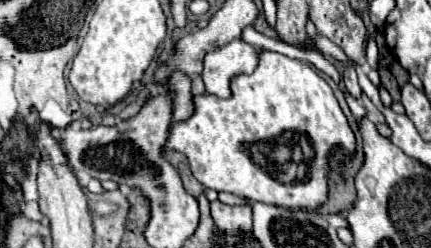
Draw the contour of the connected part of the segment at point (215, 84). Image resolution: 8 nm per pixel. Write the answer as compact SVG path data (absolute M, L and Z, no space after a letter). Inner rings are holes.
M232 40L204 56L206 92L226 98L230 96L230 80L238 74L254 72L258 64L258 48L244 40Z

